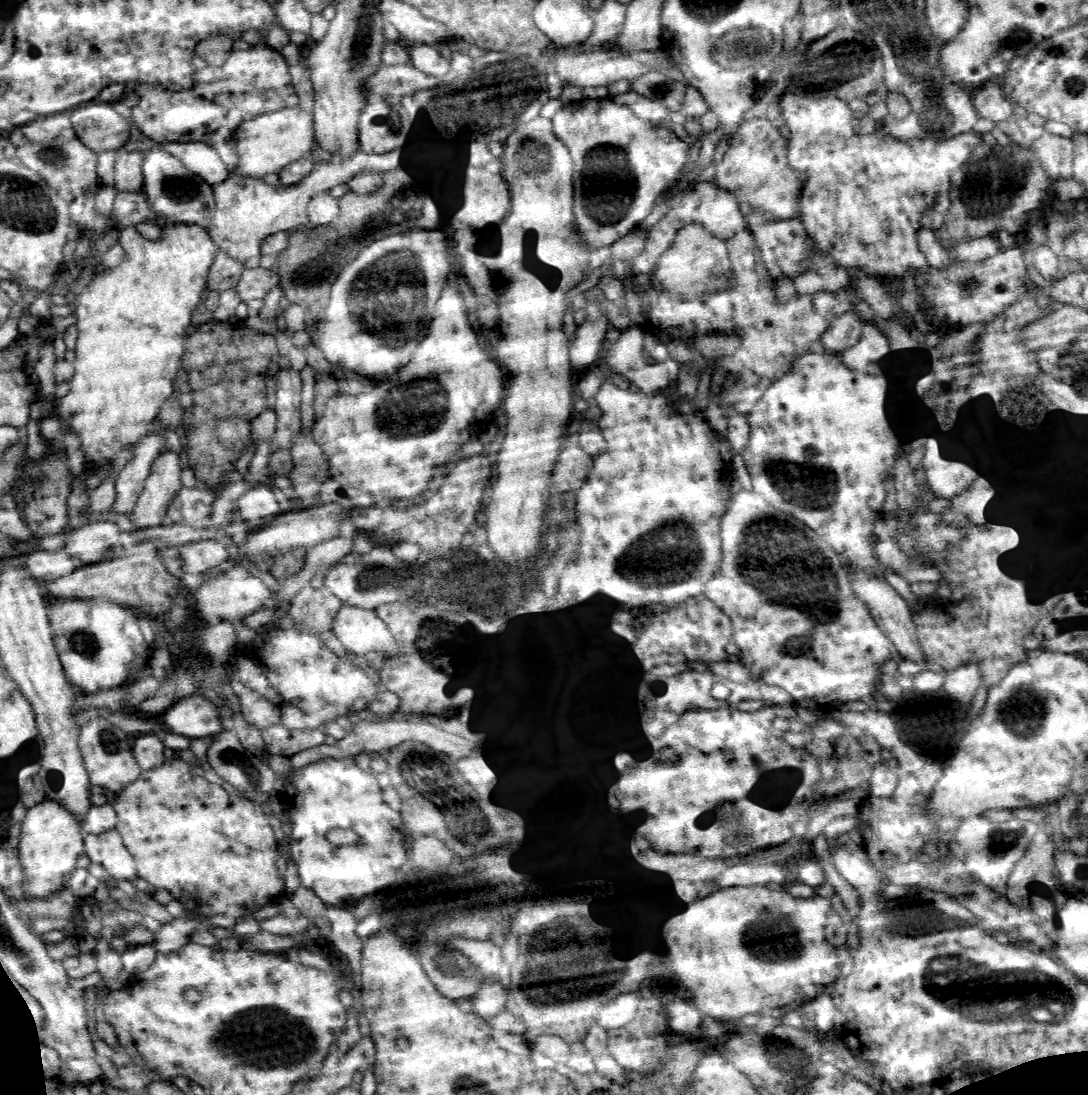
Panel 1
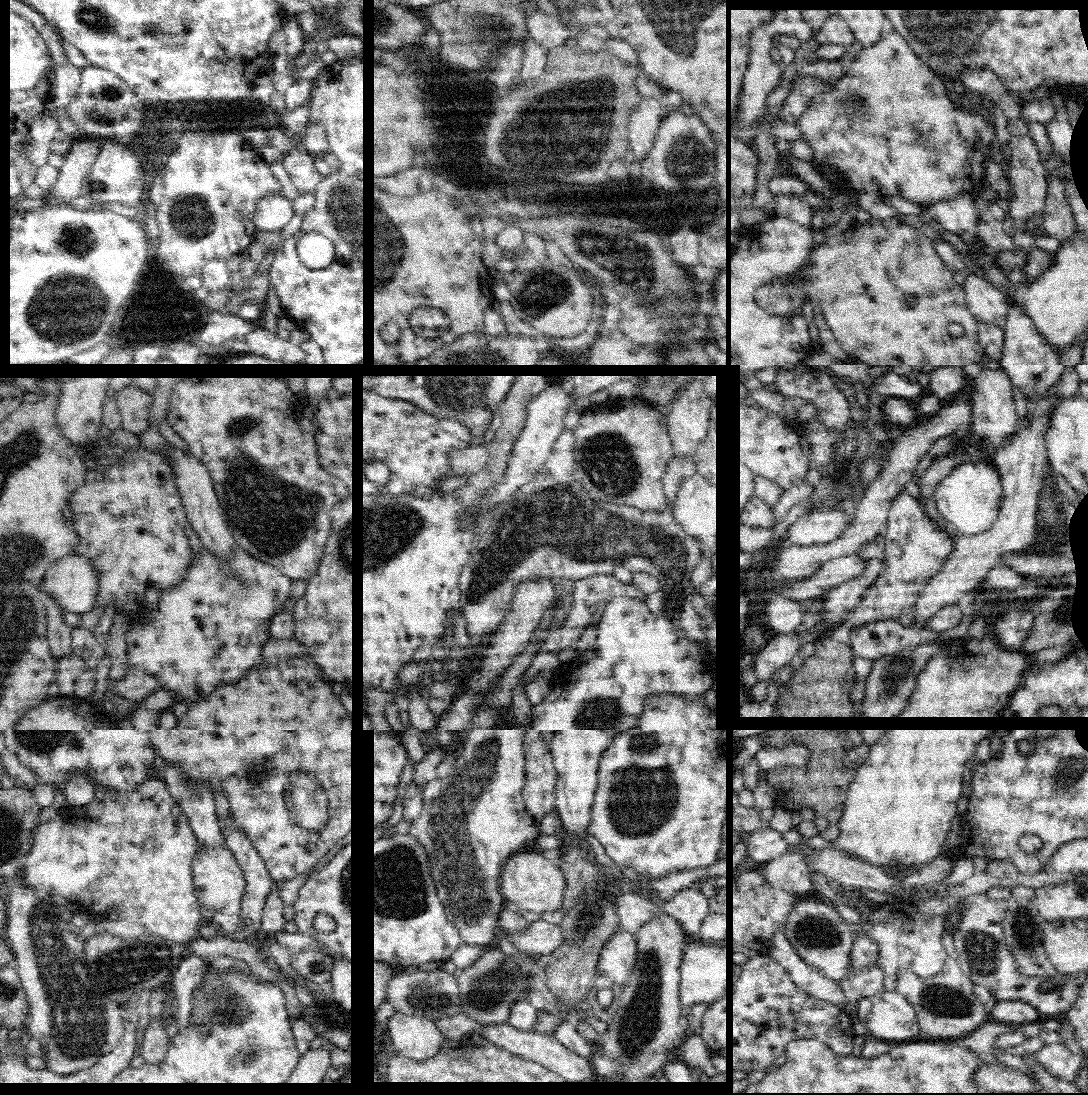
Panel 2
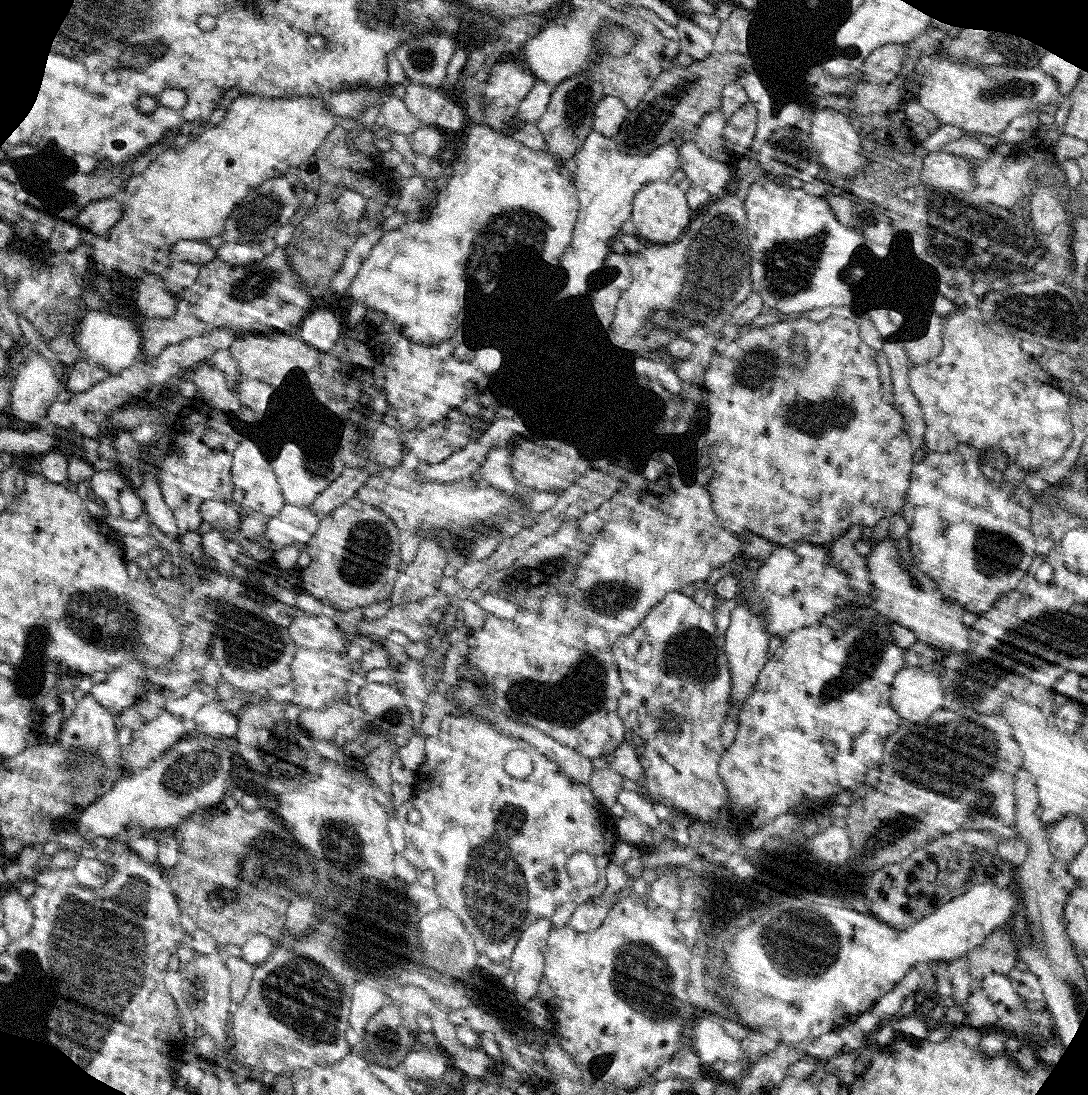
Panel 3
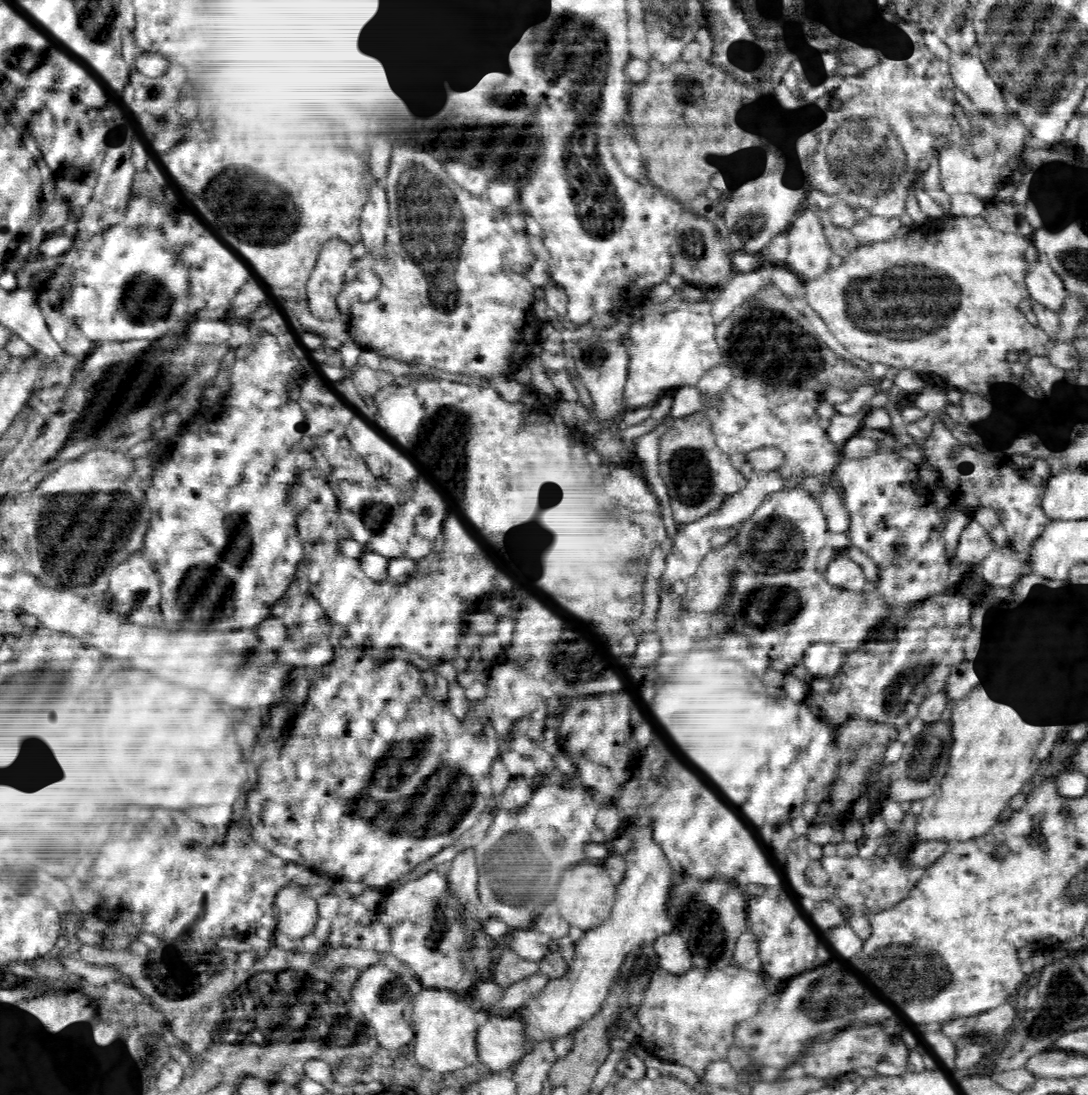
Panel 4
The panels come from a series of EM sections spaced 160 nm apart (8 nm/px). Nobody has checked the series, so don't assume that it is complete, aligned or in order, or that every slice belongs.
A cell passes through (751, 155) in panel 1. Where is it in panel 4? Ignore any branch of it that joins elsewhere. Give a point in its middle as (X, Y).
(297, 913)

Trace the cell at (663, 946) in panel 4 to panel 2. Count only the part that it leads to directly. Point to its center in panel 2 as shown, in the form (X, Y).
(618, 959)

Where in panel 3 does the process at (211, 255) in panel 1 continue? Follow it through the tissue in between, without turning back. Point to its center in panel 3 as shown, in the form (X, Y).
(189, 193)

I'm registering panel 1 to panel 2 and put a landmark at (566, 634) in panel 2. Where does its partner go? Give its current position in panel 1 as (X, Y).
(466, 472)

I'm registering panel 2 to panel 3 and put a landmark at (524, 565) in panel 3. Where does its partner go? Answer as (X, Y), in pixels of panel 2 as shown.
(462, 533)

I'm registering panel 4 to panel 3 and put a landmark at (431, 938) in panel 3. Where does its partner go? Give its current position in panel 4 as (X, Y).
(472, 153)

